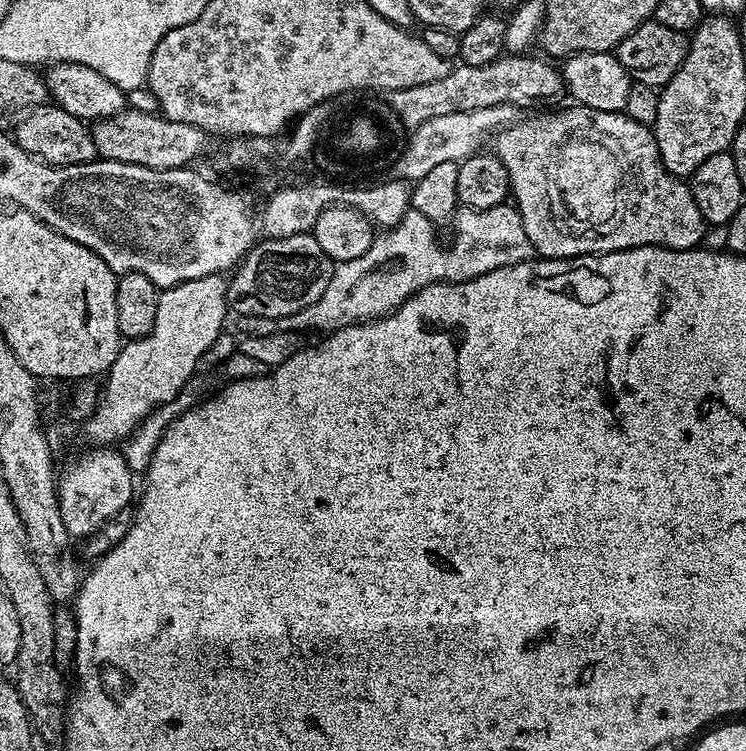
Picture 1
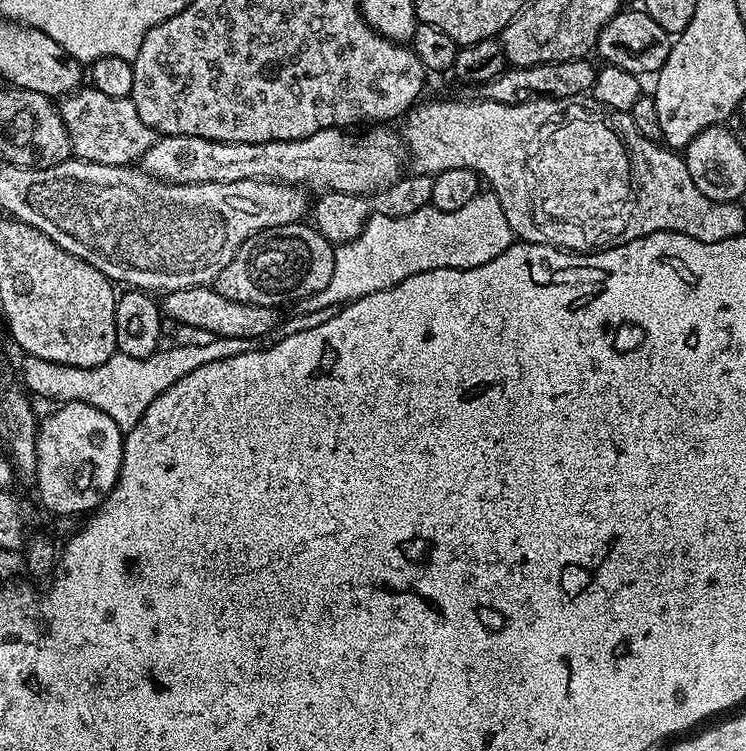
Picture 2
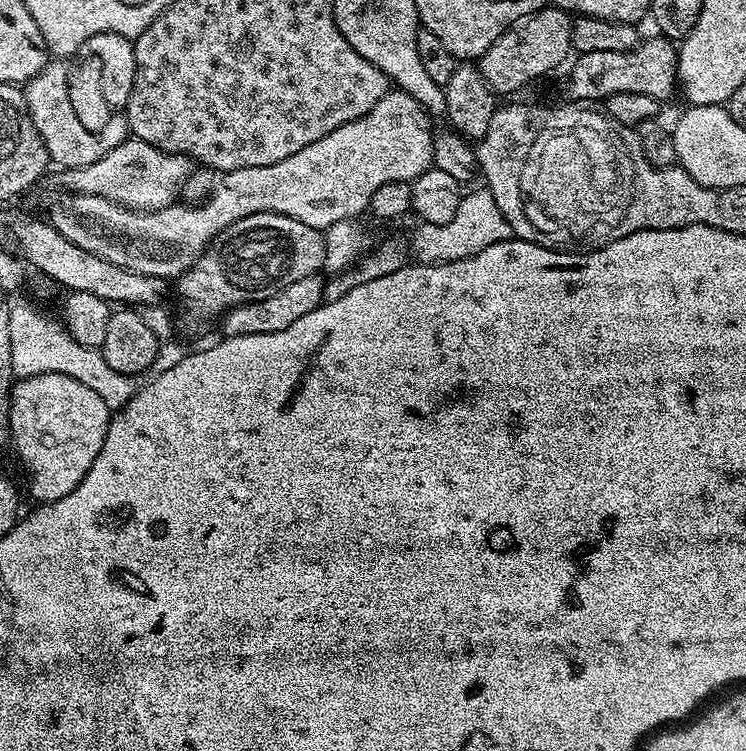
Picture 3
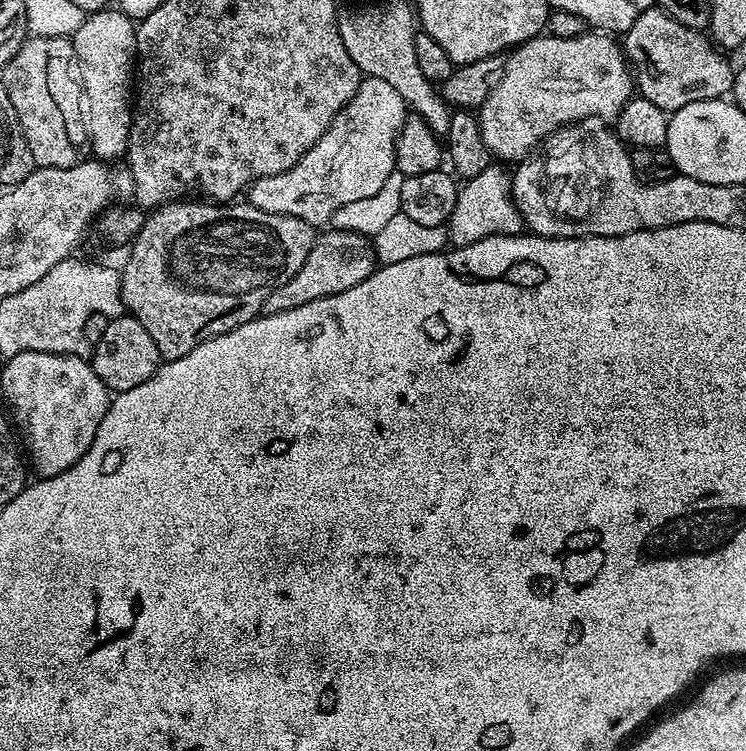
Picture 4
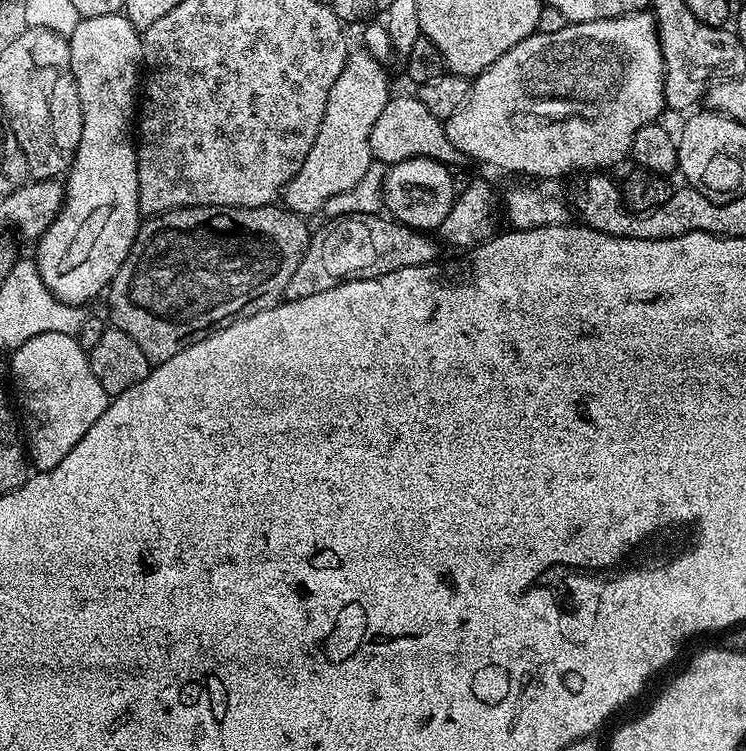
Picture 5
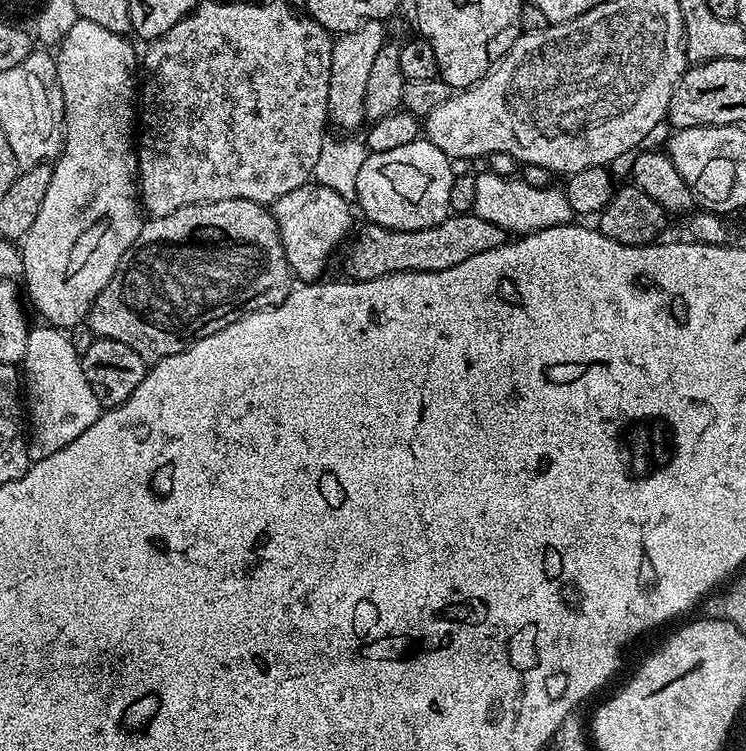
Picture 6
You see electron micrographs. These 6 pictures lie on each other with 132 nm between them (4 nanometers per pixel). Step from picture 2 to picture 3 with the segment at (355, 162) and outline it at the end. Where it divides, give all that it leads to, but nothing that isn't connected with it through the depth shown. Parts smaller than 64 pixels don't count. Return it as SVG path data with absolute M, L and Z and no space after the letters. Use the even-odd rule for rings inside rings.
M128 138L123 144L98 158L98 162L71 169L67 173L66 188L70 192L92 192L95 196L121 204L123 208L133 208L136 212L153 212L177 203L179 196L176 195L187 182L192 168L194 169L194 161L191 156L163 152L150 146L150 142Z

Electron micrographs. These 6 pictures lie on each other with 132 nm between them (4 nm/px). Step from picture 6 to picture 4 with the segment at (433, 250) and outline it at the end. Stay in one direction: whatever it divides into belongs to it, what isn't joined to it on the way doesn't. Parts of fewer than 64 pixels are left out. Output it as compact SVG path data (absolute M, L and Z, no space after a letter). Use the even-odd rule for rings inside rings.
M333 228L317 235L310 254L306 254L306 262L298 269L298 274L290 278L270 298L266 298L263 315L278 314L282 310L294 310L294 306L306 306L306 302L314 302L323 296L338 294L342 290L350 290L350 286L358 286L375 272L378 267L373 241L362 233Z

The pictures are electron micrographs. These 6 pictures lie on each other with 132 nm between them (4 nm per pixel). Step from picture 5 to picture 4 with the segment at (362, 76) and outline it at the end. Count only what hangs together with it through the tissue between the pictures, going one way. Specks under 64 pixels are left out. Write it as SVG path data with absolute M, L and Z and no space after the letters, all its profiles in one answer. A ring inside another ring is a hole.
M364 76L354 98L342 106L326 134L290 171L258 178L248 185L247 203L270 214L302 218L313 226L327 225L339 207L377 194L385 185L386 178L396 170L396 140L409 115L409 106L394 86L381 78Z

